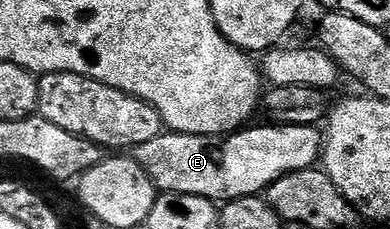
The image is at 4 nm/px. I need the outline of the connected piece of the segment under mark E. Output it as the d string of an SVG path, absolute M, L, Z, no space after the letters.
M250 125L248 128L235 130L232 134L162 132L159 136L155 136L155 140L147 140L147 144L132 147L131 157L133 161L140 164L143 172L147 172L147 176L161 194L203 196L218 204L240 198L261 196L268 191L271 184L275 184L275 180L279 180L291 172L314 169L323 154L323 134L317 126L264 125Z

